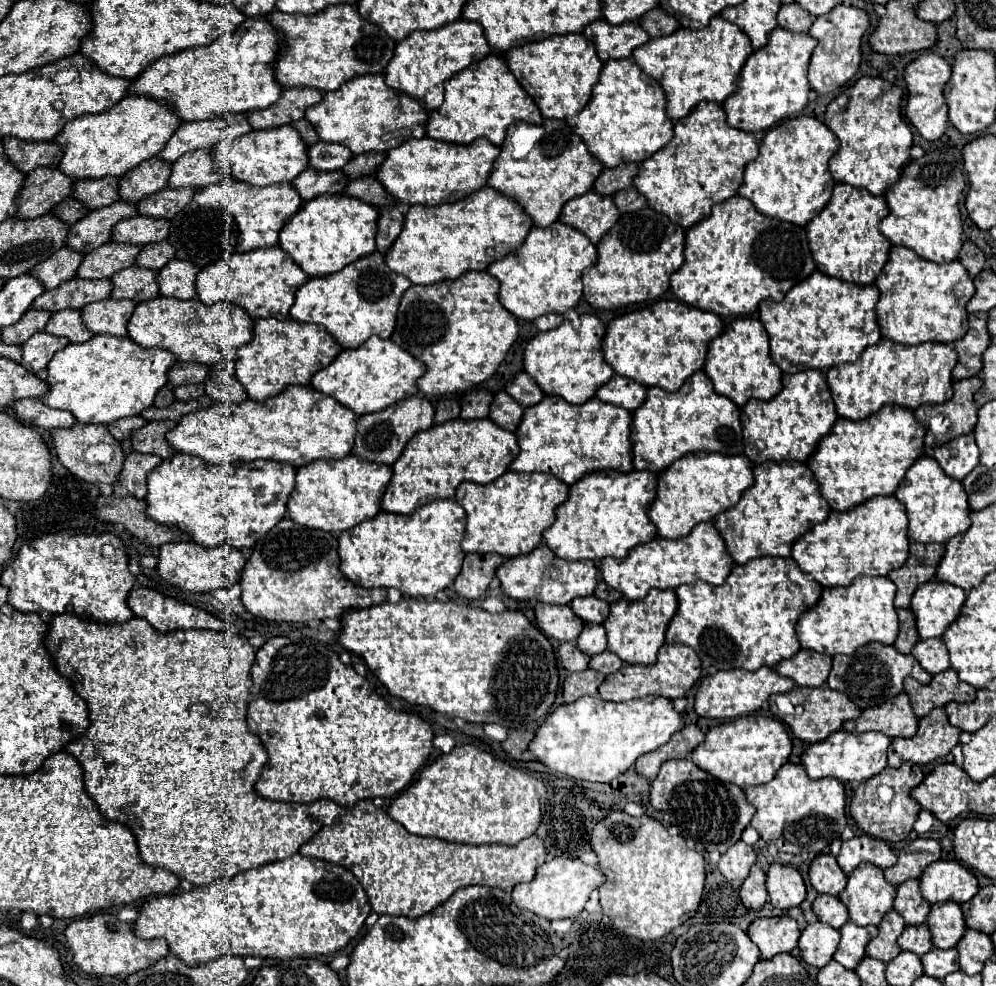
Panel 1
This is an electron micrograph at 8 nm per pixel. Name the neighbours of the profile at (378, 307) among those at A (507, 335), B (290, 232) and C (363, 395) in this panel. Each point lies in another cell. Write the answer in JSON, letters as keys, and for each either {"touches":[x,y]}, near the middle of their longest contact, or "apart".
{"A":{"touches":[398,308]},"B":{"touches":[343,267]},"C":{"touches":[365,341]}}

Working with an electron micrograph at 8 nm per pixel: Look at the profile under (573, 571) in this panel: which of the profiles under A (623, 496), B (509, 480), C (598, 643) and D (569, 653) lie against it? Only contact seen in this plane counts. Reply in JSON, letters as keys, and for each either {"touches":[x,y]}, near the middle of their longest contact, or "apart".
{"A":{"touches":[565,558]},"B":{"touches":[524,553]},"C":"apart","D":"apart"}

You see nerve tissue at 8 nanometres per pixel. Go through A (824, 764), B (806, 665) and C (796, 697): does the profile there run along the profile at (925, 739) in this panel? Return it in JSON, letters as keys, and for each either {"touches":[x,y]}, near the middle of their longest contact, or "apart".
{"A":{"touches":[886,751]},"B":"apart","C":"apart"}

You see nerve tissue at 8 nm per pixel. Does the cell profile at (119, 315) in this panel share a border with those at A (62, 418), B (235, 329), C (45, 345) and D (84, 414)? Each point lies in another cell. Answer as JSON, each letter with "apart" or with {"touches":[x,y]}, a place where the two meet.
{"A":"apart","B":{"touches":[128,318]},"C":"apart","D":{"touches":[110,334]}}

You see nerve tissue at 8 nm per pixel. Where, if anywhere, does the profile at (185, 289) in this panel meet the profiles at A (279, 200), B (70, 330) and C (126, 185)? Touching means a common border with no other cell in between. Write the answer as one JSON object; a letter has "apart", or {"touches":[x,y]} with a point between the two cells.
{"A":{"touches":[188,261]},"B":"apart","C":"apart"}

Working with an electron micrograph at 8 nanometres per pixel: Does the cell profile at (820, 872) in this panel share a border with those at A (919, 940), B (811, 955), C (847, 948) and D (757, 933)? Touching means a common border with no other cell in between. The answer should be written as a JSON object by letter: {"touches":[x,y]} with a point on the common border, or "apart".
{"A":"apart","B":"apart","C":"apart","D":"apart"}

